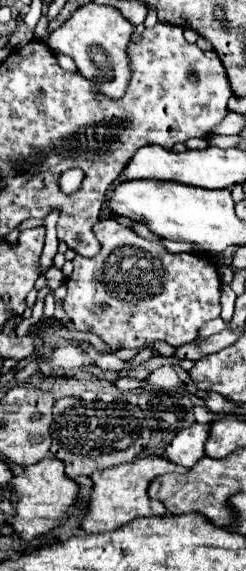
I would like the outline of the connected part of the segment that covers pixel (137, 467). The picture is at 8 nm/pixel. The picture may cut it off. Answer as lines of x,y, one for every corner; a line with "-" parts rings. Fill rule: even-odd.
141,456
129,464
121,464
115,468
99,470
91,474
91,480
95,484
91,500
89,500
89,514
83,520
83,530
89,534
101,534
101,532
111,532
119,526
125,526
127,522
133,522
137,518
151,518
151,516
167,516
167,508
149,498
149,484
155,476
167,474
167,472
187,472
189,468
183,468
165,456

